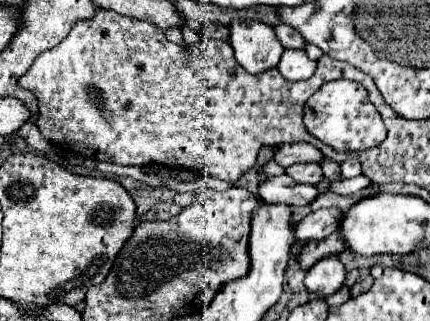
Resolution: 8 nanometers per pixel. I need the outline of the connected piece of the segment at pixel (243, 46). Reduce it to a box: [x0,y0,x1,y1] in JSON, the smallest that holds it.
[230,21,284,75]

